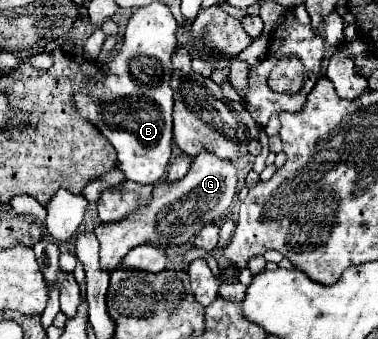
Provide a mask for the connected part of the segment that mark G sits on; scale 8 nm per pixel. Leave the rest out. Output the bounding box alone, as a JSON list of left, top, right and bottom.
[94,151,238,271]

